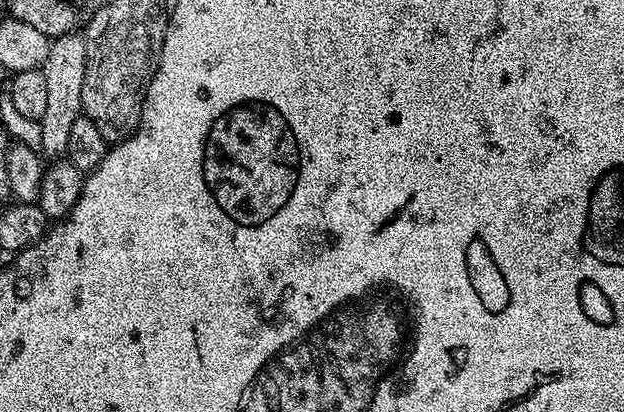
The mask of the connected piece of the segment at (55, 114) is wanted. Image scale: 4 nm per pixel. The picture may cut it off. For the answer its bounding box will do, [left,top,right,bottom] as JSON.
[39,34,86,157]

